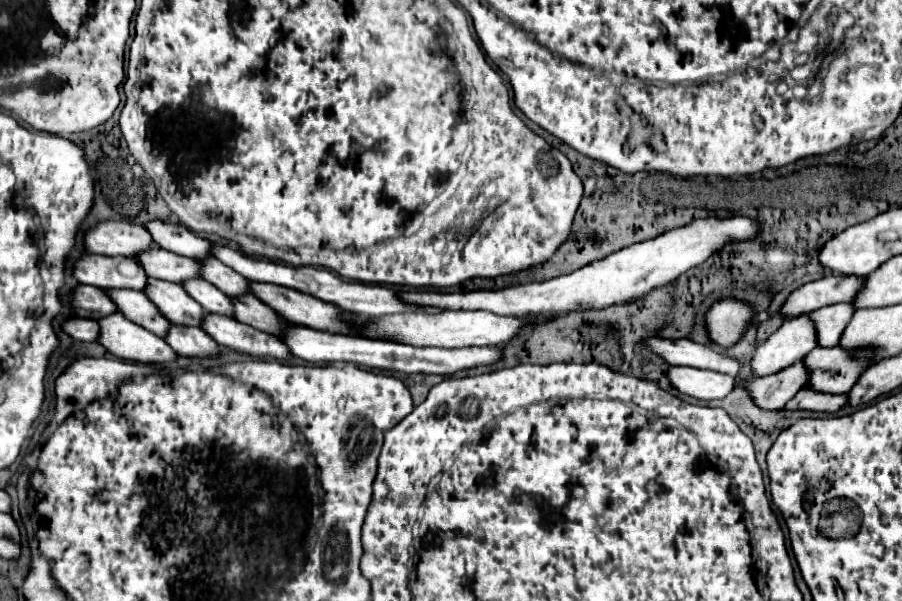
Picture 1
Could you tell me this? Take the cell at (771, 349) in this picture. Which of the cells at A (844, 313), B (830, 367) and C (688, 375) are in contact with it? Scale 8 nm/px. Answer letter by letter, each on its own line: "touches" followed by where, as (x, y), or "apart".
A: touches (815, 329)
B: touches (810, 352)
C: apart

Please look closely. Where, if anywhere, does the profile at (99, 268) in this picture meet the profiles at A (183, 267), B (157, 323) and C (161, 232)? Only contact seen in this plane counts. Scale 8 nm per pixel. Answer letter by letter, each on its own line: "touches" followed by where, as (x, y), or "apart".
A: touches (145, 270)
B: touches (125, 289)
C: apart

